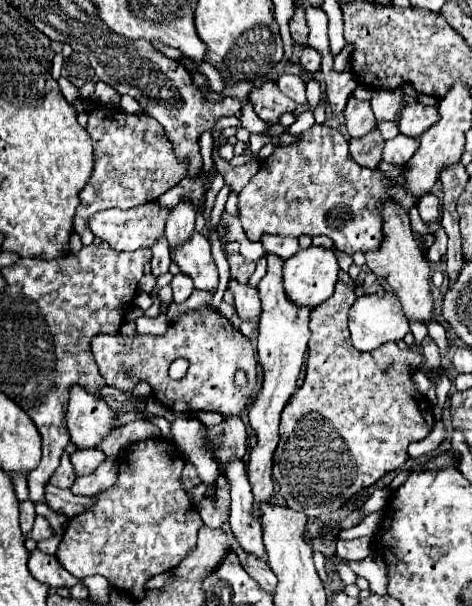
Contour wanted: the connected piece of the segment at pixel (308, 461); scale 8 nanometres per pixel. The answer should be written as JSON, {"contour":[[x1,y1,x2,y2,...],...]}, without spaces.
{"contour":[[339,282,333,296,311,312,307,376,281,414,281,440,273,454,273,480,279,484,279,492,287,506,307,514,309,518,319,518,337,510,353,494,377,482,385,472,403,466,409,458,409,442,423,440,435,424,431,404,419,392,415,396,415,384,407,372,409,364,423,364,423,356,417,348,401,350,395,342,383,344,377,352,357,352,357,348,353,348,347,330,347,314,355,298,355,292]]}

